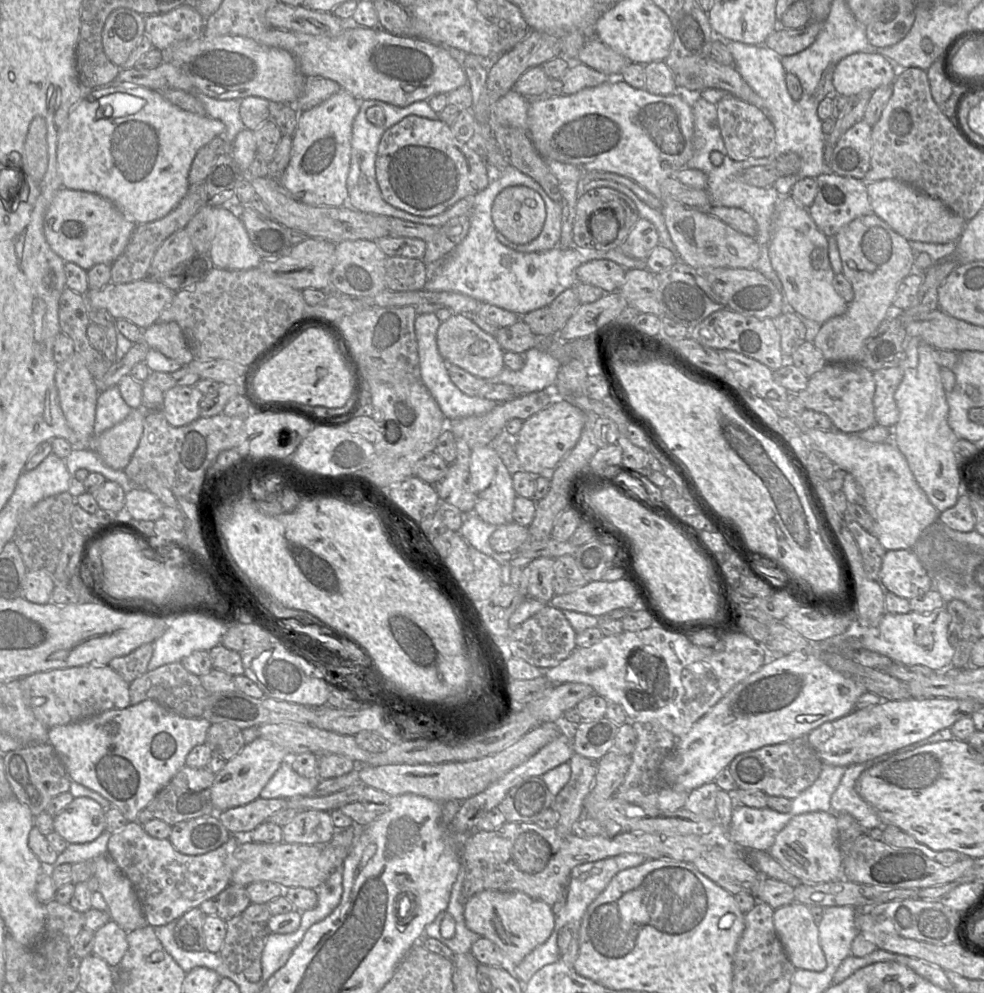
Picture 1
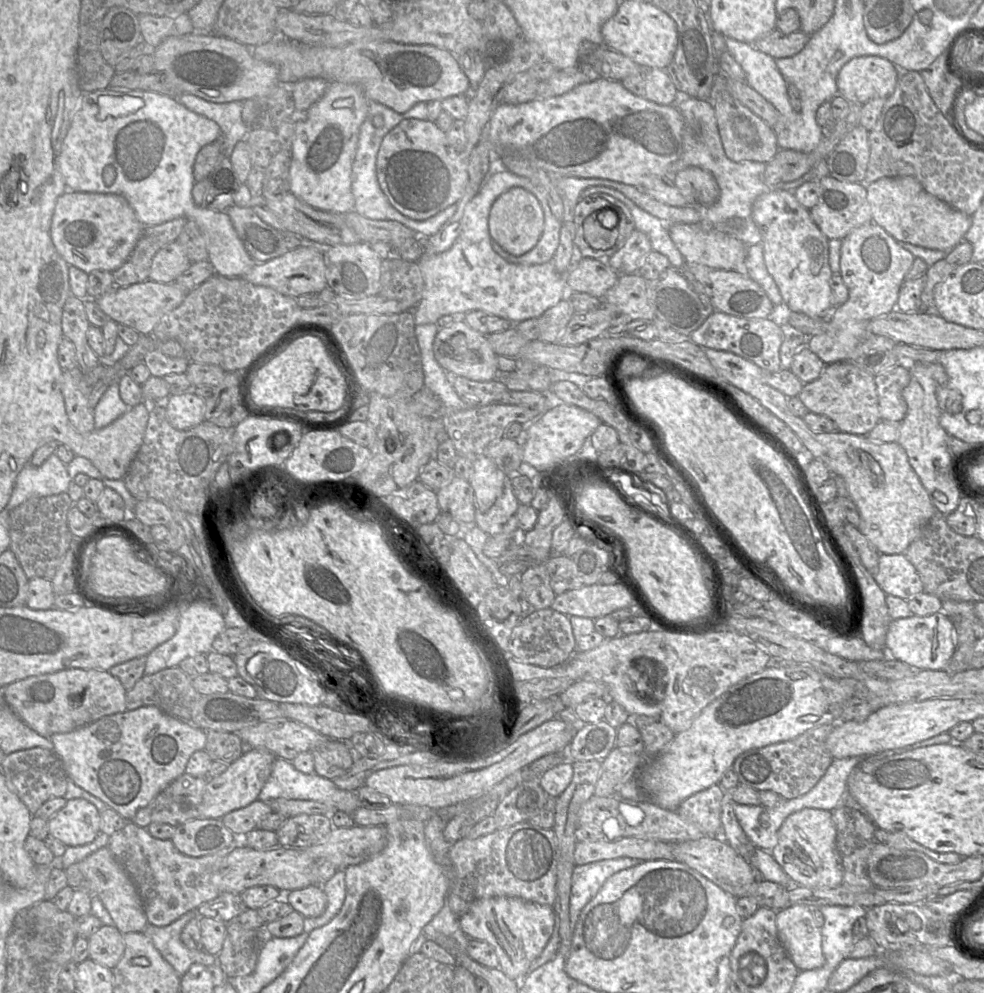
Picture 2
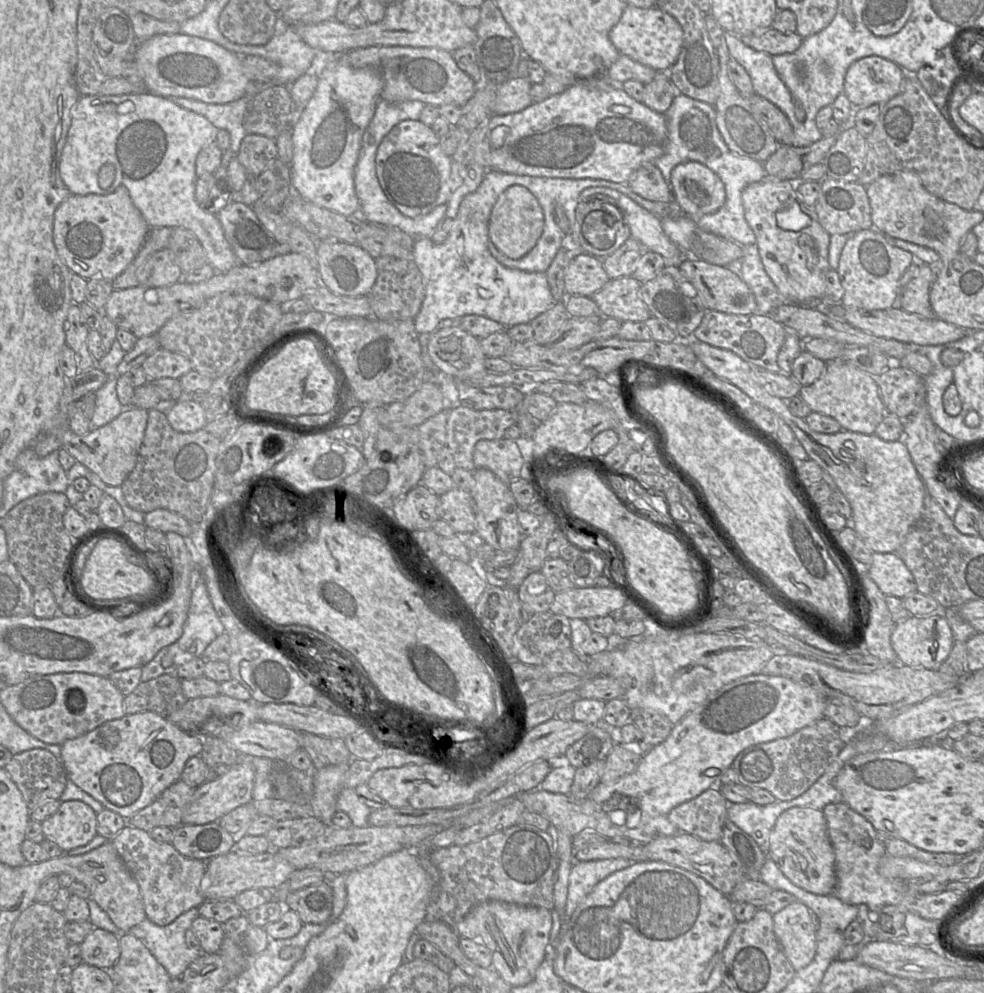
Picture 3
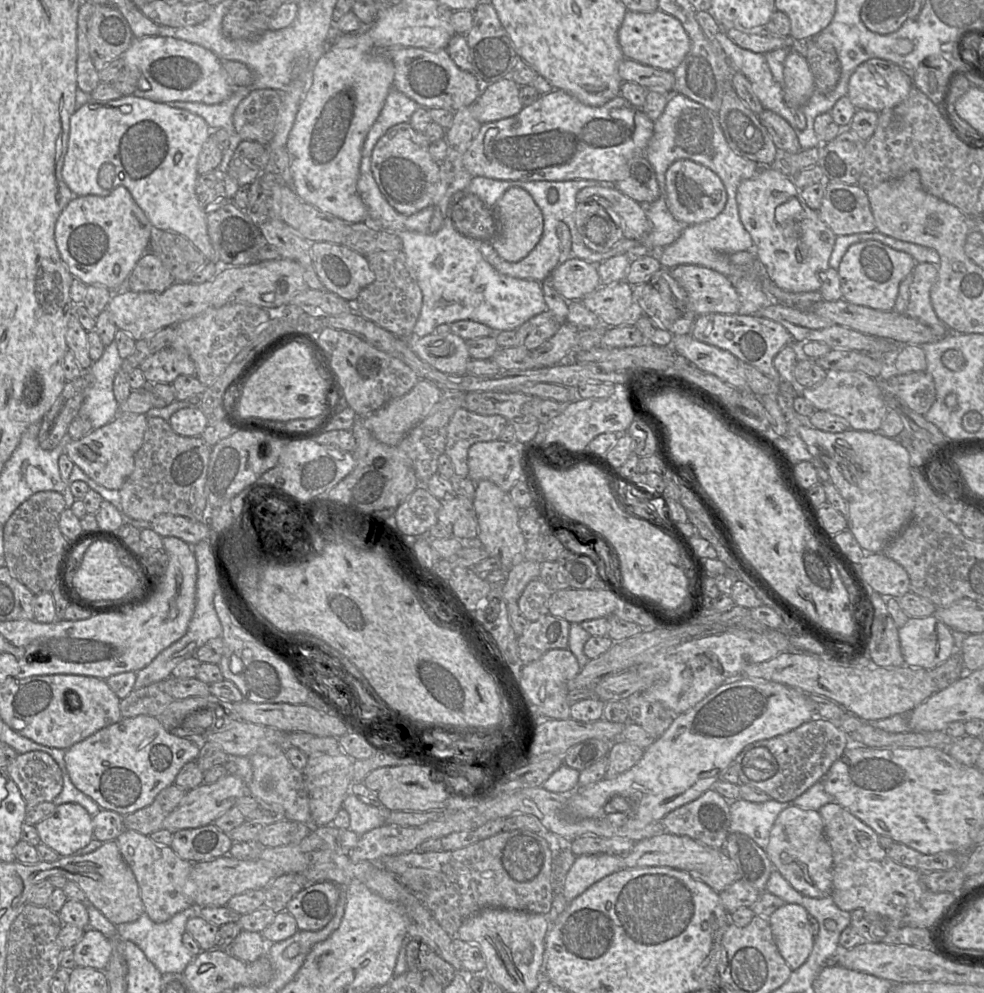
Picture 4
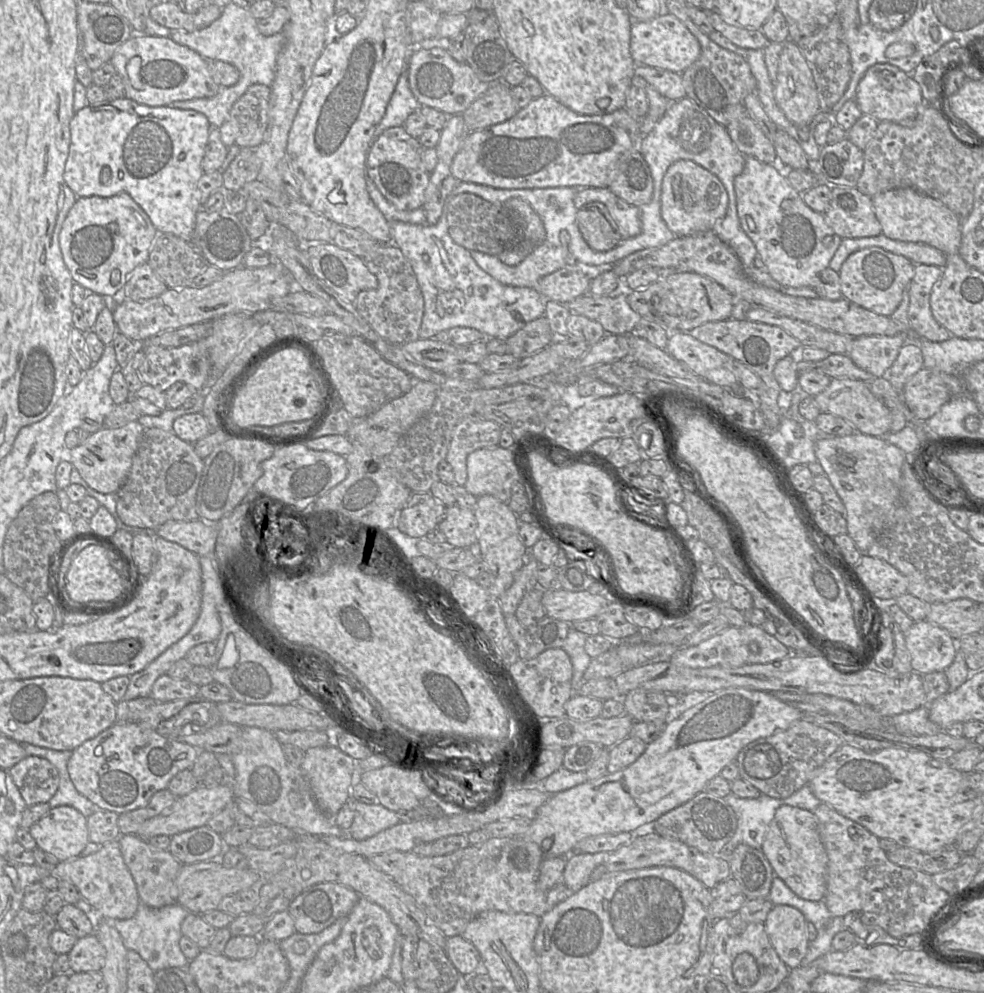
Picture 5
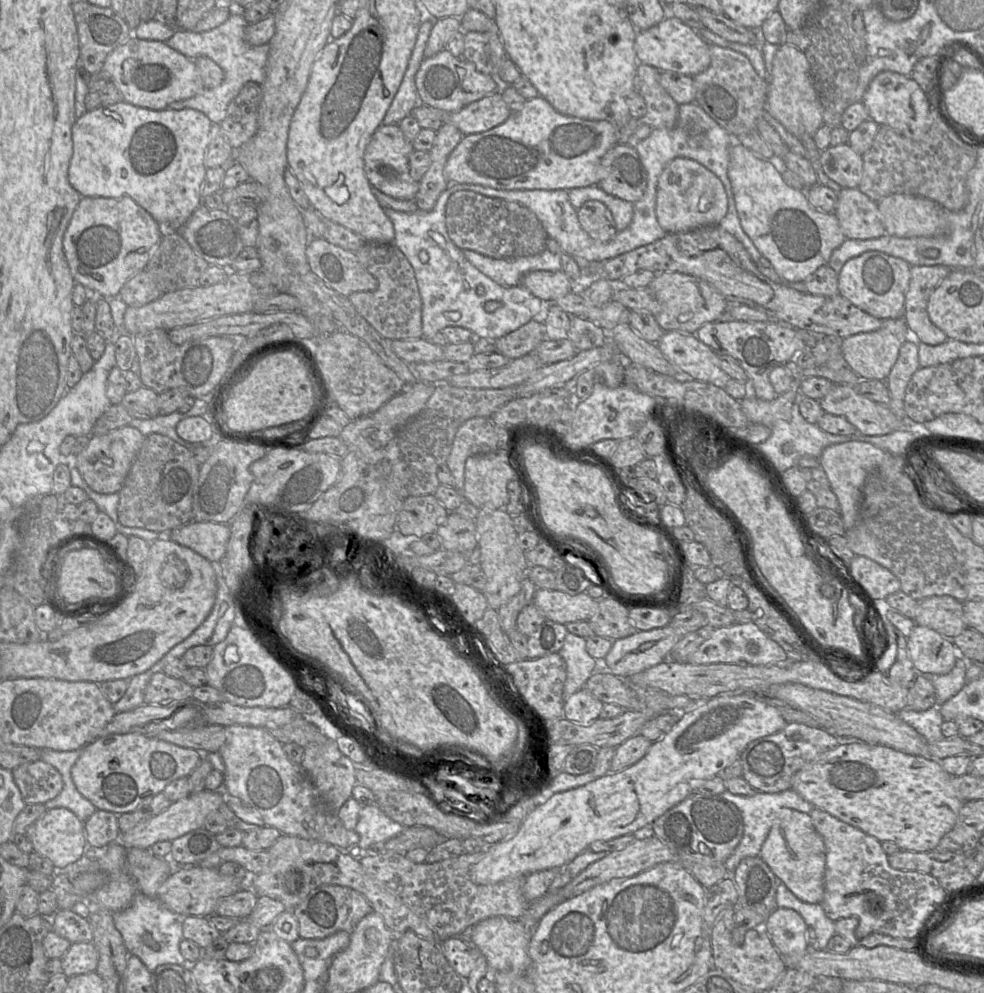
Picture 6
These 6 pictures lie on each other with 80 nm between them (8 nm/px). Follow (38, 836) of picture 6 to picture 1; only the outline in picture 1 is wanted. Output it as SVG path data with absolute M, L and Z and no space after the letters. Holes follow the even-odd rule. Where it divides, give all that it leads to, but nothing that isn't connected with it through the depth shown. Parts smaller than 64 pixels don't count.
M89 797L74 798L53 818L54 831L67 843L88 843L105 831L105 809Z

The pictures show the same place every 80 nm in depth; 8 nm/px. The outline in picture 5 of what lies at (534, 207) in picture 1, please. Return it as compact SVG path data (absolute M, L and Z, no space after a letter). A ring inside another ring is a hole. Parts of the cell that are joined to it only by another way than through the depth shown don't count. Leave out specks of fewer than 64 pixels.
M511 198L504 206L520 222L522 240L516 246L501 252L498 257L504 264L515 266L545 240L545 228L540 216L523 199Z

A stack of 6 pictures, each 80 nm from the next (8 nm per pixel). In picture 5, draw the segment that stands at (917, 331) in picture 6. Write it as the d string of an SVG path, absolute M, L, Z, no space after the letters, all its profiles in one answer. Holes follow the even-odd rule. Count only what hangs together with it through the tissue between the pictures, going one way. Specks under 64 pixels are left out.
M916 264L914 276L908 286L910 330L918 337L932 342L946 341L951 337L949 331L936 321L930 307L932 287L942 273L941 267Z

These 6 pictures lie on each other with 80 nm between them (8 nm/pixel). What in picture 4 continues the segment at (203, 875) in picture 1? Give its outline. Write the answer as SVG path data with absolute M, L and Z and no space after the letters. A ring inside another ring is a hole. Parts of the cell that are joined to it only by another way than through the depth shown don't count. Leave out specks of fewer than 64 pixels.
M124 829L115 841L122 858L136 878L144 912L152 921L165 922L178 912L194 906L194 884L190 879L193 863L180 858L170 846L156 844L149 836L134 830Z

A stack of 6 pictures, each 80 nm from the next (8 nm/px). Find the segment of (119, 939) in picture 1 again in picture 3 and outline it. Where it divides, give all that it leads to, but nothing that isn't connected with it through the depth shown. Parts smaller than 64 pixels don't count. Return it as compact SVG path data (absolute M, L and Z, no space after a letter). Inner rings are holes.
M101 928L92 931L79 944L82 962L111 970L120 957L119 935Z

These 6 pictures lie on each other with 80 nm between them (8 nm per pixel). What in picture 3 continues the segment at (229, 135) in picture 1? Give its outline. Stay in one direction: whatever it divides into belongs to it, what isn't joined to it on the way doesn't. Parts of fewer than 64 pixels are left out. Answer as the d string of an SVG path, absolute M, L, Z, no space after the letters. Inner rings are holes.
M244 95L226 104L211 104L189 98L170 98L177 105L206 117L217 129L227 130L230 134L230 148L223 152L221 165L228 167L231 159L238 153L247 132L243 120L247 105L253 96Z

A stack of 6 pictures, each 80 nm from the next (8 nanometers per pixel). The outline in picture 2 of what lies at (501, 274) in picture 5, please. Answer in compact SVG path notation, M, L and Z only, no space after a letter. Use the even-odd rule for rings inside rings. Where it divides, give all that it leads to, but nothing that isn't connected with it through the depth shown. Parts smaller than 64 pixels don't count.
M550 207L544 212L544 229L536 246L522 256L514 256L492 240L493 250L509 263L521 265L544 264L551 261L560 243L562 223L555 218Z

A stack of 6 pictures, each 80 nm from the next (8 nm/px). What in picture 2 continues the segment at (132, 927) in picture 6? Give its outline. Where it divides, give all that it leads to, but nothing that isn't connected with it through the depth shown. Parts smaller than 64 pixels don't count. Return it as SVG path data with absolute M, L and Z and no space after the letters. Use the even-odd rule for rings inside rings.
M189 911L167 926L154 926L148 923L142 931L180 976L194 963L203 965L217 963L217 956L204 950L190 950L181 941L184 926L195 916L198 916L196 911Z

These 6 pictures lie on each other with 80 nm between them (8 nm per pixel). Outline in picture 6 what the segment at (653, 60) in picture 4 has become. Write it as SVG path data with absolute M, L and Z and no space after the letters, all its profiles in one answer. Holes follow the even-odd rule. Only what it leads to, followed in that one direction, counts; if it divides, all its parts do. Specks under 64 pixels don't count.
M666 16L658 24L638 31L635 38L635 52L638 63L687 76L695 76L705 71L711 63L709 43L696 30L674 16Z

